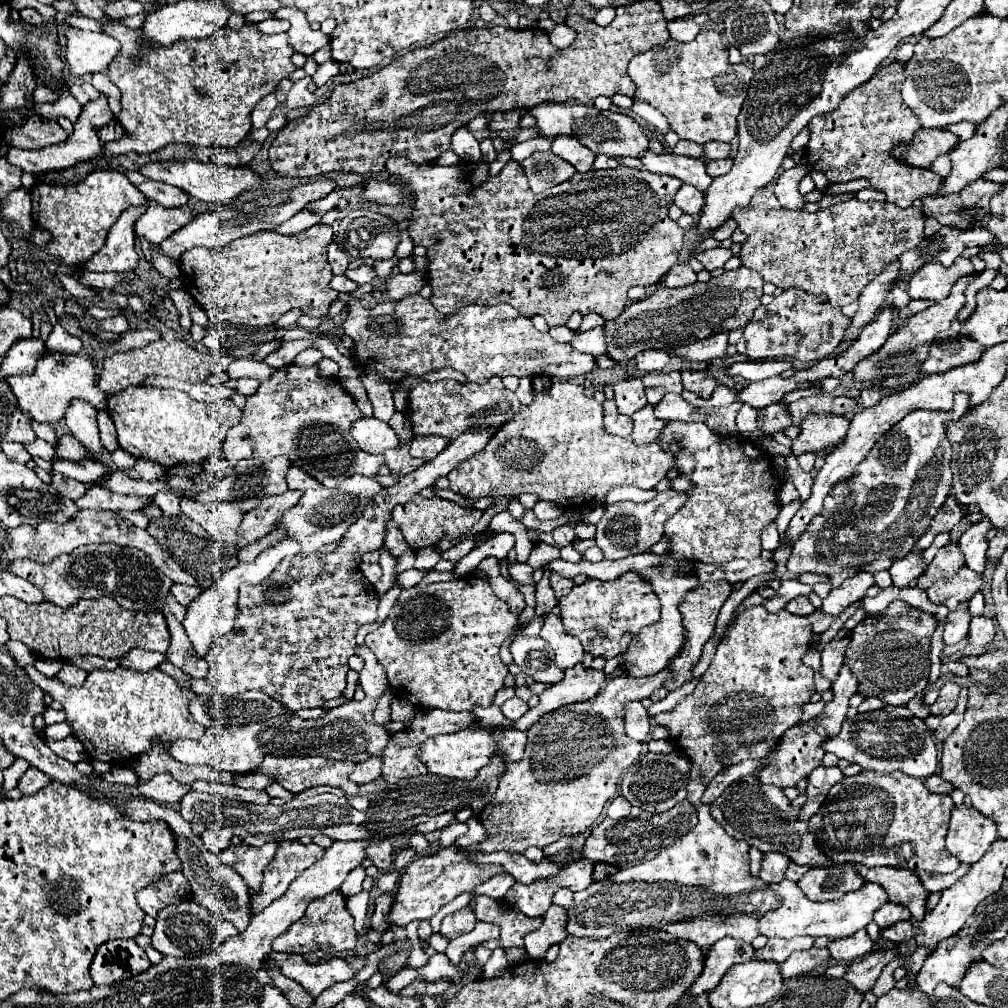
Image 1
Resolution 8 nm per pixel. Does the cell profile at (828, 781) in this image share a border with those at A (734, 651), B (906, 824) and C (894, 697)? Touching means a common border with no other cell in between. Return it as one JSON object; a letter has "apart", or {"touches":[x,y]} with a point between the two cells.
{"A":"apart","B":{"touches":[825,798]},"C":"apart"}

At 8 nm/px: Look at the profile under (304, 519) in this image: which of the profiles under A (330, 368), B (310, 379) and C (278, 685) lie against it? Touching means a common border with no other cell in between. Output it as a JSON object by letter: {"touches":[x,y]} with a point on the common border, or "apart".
{"A":"apart","B":{"touches":[345,479]},"C":{"touches":[360,515]}}

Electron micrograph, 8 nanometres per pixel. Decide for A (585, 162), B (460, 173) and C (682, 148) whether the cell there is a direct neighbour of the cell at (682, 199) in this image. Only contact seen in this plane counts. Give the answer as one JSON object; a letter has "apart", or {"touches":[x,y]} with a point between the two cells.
{"A":"apart","B":{"touches":[676,193]},"C":"apart"}

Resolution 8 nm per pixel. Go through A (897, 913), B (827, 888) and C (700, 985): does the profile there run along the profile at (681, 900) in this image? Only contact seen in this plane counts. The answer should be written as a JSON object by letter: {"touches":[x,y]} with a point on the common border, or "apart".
{"A":{"touches":[878,908]},"B":{"touches":[826,900]},"C":{"touches":[731,937]}}

